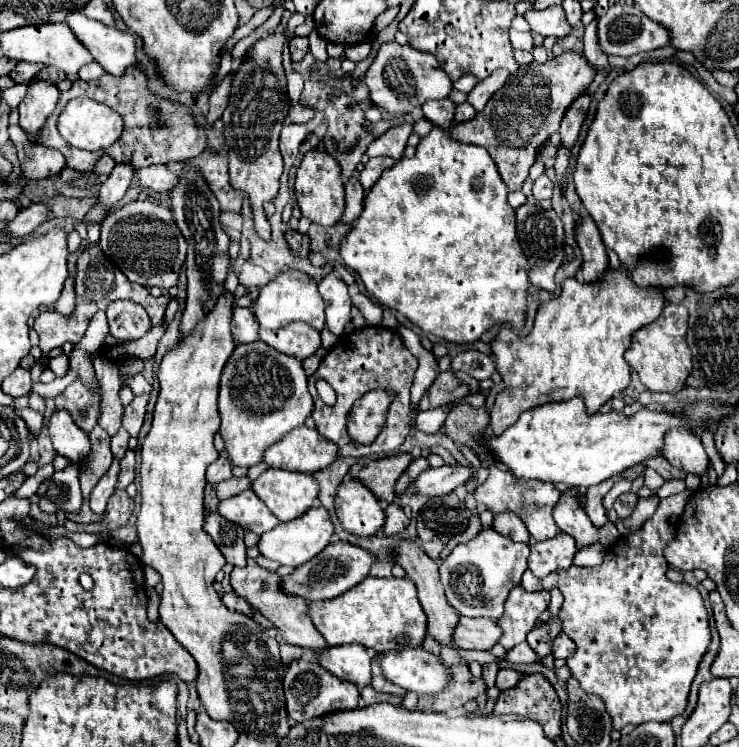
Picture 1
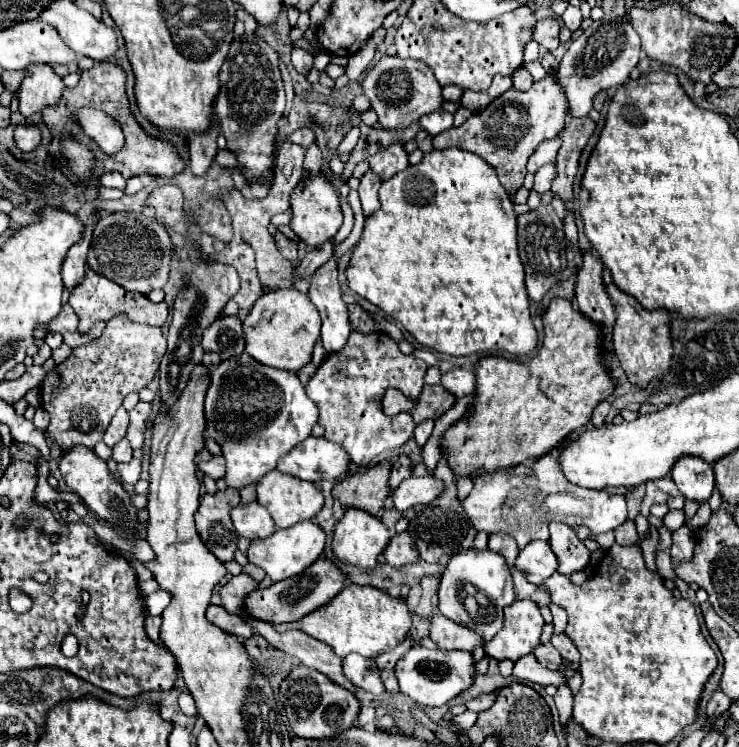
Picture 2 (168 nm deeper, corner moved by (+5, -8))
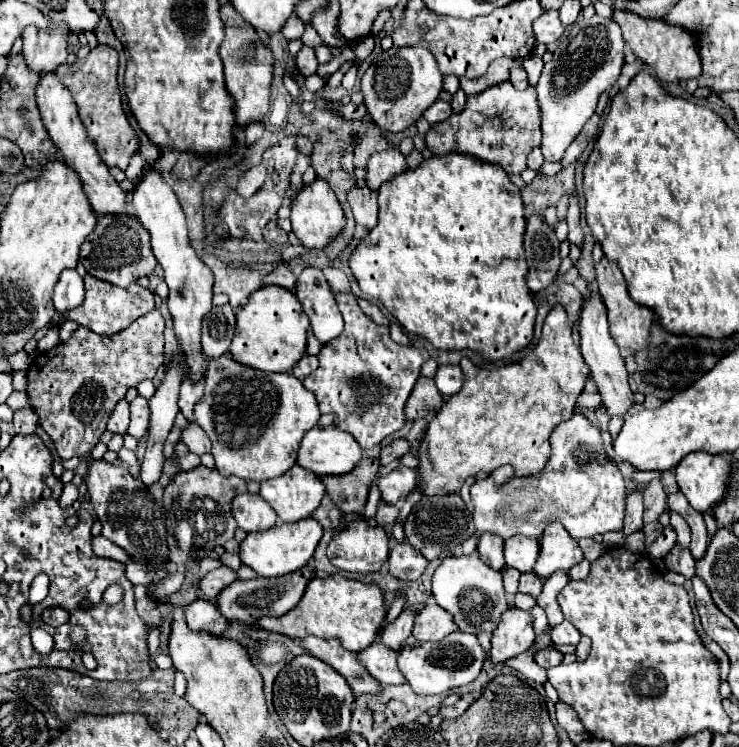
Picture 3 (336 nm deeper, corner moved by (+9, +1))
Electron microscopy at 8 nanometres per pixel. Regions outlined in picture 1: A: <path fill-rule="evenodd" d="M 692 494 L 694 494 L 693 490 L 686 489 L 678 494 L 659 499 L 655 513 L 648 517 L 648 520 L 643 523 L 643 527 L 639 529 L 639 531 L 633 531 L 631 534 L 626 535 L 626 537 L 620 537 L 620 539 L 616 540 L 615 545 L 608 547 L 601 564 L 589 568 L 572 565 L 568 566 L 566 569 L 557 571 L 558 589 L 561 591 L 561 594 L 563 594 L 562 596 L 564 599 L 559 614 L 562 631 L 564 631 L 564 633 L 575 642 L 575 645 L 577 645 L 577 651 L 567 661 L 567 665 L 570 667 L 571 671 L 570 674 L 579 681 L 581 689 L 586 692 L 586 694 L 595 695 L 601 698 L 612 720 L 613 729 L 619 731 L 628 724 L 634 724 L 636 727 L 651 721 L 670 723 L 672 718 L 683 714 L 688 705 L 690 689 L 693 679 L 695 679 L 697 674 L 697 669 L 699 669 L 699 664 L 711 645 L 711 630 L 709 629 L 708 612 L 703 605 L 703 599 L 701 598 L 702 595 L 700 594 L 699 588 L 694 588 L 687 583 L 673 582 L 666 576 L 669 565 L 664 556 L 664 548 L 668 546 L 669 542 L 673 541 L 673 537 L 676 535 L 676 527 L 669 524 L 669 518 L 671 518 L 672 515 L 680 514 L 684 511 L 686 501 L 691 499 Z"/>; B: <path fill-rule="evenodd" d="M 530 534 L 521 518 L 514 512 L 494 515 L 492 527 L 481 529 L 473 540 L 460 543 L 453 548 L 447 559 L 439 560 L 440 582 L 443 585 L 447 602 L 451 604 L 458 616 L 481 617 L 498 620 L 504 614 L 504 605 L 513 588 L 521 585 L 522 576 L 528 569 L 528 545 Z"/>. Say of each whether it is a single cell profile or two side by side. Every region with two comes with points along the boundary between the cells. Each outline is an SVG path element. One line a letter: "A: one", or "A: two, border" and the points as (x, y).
A: one
B: two, border (491, 527), (498, 533), (527, 544)

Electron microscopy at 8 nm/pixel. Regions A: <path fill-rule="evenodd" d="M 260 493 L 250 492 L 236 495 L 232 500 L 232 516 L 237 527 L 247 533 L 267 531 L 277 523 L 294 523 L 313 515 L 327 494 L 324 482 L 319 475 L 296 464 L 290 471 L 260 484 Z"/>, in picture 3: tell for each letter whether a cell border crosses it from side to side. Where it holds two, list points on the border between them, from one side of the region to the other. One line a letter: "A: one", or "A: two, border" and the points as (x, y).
A: two, border (259, 493), (274, 511), (278, 522)

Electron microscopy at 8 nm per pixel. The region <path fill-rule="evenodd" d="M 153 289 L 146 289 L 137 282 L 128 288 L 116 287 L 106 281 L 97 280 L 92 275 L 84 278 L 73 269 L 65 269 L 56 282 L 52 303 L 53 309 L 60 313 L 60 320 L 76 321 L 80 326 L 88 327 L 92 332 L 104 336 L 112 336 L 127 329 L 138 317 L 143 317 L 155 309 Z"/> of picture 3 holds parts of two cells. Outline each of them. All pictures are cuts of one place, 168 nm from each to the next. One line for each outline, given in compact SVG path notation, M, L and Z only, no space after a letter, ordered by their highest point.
M65 269L56 282L52 303L53 309L60 313L60 320L65 321L67 312L79 307L85 299L83 278L73 269Z
M92 275L83 278L85 283L85 299L79 307L67 312L65 319L76 321L80 326L88 327L92 332L104 336L112 336L127 329L138 317L143 317L155 309L153 289L146 289L137 282L128 288L116 287L106 281L97 280Z

